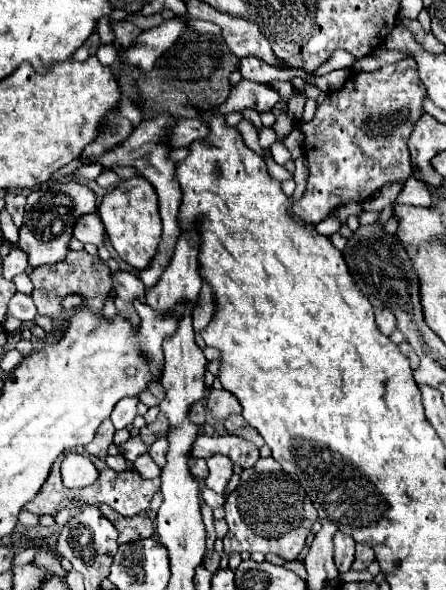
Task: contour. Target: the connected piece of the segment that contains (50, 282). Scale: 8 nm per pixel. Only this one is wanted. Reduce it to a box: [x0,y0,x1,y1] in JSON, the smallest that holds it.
[29,250,113,320]

